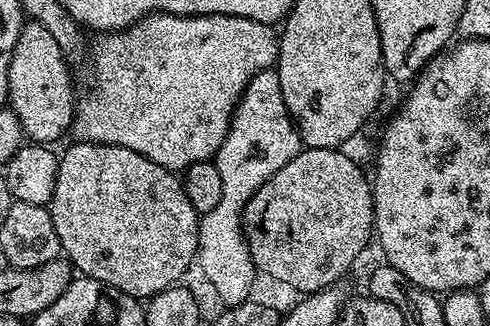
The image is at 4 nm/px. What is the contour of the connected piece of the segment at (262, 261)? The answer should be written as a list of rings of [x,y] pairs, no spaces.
[[[305,147],[297,156],[290,158],[290,162],[286,162],[286,166],[282,166],[282,170],[278,170],[278,174],[273,176],[264,183],[249,198],[248,205],[244,208],[242,217],[244,226],[244,240],[248,243],[250,250],[250,258],[252,265],[256,268],[257,273],[269,276],[272,280],[277,280],[280,284],[285,284],[288,288],[297,288],[298,291],[304,292],[300,294],[311,294],[320,292],[324,288],[333,287],[348,271],[352,268],[352,263],[359,258],[364,252],[364,247],[371,241],[374,236],[374,217],[372,215],[372,185],[367,175],[360,173],[360,168],[344,153],[340,148],[309,148]]]

